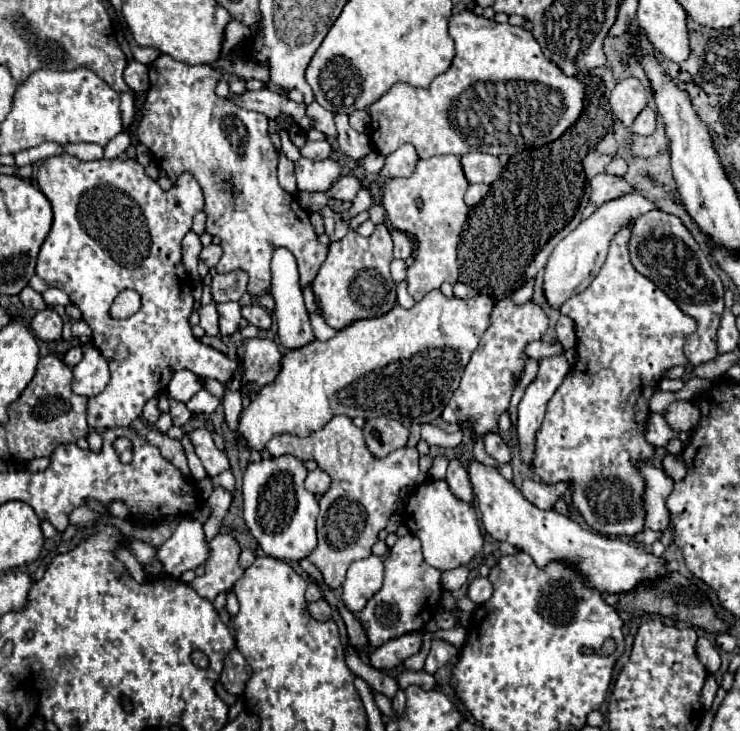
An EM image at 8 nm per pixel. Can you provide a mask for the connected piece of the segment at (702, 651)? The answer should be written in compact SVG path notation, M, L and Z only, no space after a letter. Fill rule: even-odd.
M699 638L697 640L697 658L709 672L717 672L719 666L721 666L719 650L713 642L709 642L709 638Z

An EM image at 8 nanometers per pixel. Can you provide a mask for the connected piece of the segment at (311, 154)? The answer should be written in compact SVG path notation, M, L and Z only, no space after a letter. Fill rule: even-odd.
M317 140L317 142L307 142L301 148L301 156L311 158L311 160L325 160L331 158L333 154L333 146L329 140Z

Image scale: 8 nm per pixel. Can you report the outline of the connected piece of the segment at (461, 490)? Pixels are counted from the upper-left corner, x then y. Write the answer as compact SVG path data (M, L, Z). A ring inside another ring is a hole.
M459 458L449 460L449 468L447 468L447 476L445 476L451 492L465 500L465 502L473 502L473 490L471 490L471 482L467 476L467 470L463 466L463 462Z

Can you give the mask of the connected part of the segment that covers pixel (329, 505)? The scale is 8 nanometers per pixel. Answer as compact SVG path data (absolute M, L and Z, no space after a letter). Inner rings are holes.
M343 414L333 416L321 430L311 432L309 436L303 436L303 438L295 436L295 434L287 434L287 432L279 434L279 436L271 438L265 448L271 456L295 454L297 458L303 458L303 460L315 460L319 464L319 468L325 470L333 478L331 488L319 500L321 512L317 518L317 548L315 548L315 552L311 552L311 556L307 556L307 560L311 560L311 564L321 570L323 580L331 590L341 588L341 584L345 582L345 572L355 558L371 556L371 546L377 542L379 530L383 530L387 526L389 516L395 510L399 490L409 484L419 486L427 478L427 474L423 474L419 470L419 464L417 464L419 452L415 448L399 448L399 450L387 454L385 458L375 458L371 454L371 450L367 448L367 442L363 440L361 428L357 428L353 424L353 420Z

